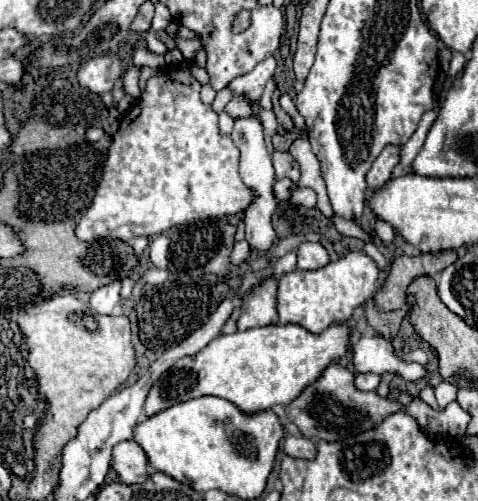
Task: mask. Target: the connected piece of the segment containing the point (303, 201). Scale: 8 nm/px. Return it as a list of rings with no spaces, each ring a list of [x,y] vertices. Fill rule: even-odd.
[[[314,190],[298,191],[292,195],[292,203],[298,207],[304,207],[304,209],[312,209],[312,207],[316,207],[317,195]]]

